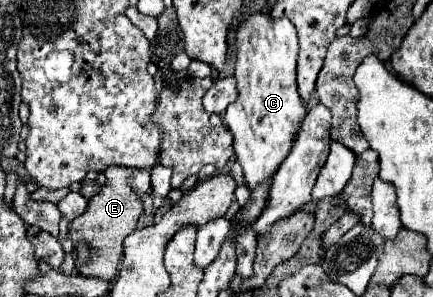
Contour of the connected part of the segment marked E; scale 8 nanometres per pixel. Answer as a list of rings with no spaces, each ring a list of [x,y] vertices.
[[[109,167],[105,169],[107,185],[89,201],[87,211],[69,223],[69,237],[73,243],[87,243],[91,247],[91,257],[85,265],[79,265],[79,275],[97,277],[103,281],[113,281],[117,277],[119,259],[123,253],[123,239],[135,231],[137,221],[143,213],[143,203],[129,187],[127,177],[133,169],[129,167]]]

